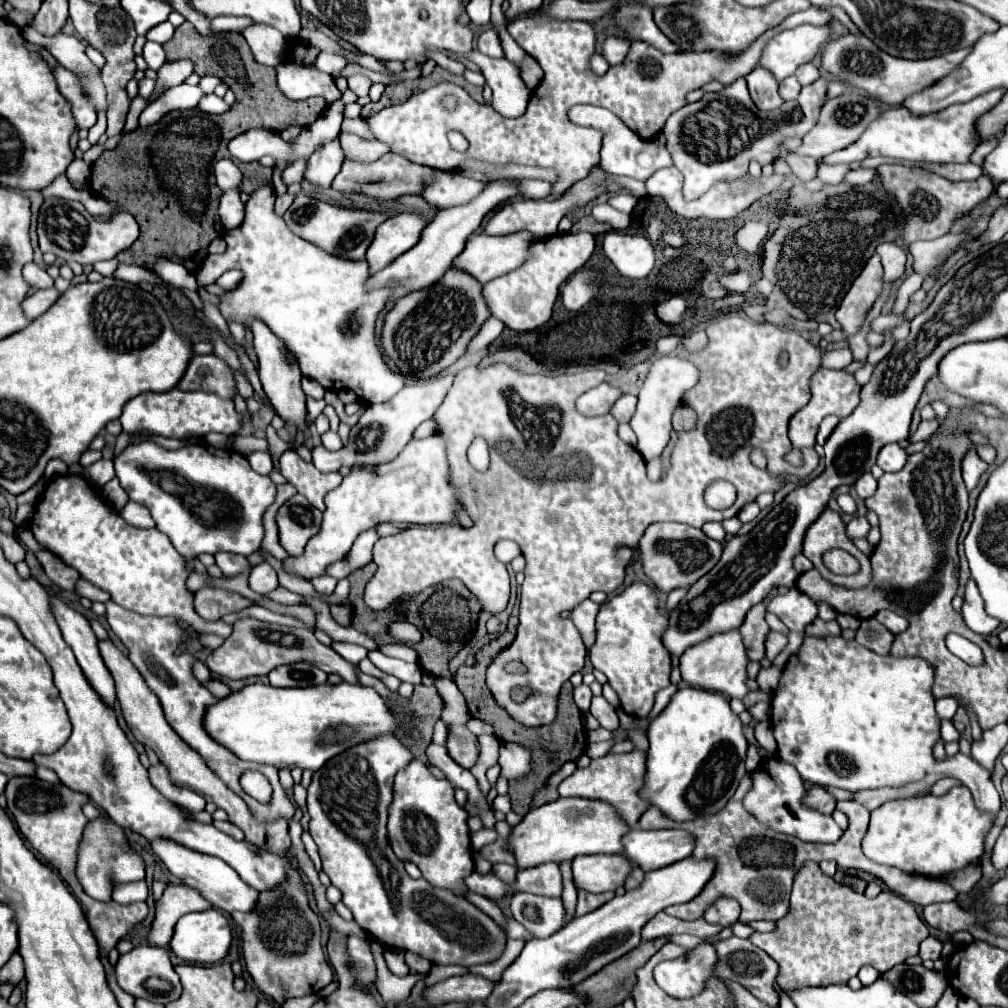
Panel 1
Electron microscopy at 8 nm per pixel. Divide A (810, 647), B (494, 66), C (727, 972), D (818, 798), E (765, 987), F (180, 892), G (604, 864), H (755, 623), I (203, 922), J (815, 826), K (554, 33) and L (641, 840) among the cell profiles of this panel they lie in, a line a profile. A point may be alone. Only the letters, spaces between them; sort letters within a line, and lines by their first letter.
A
B
C E
D
F
G
H
I
J
K
L

